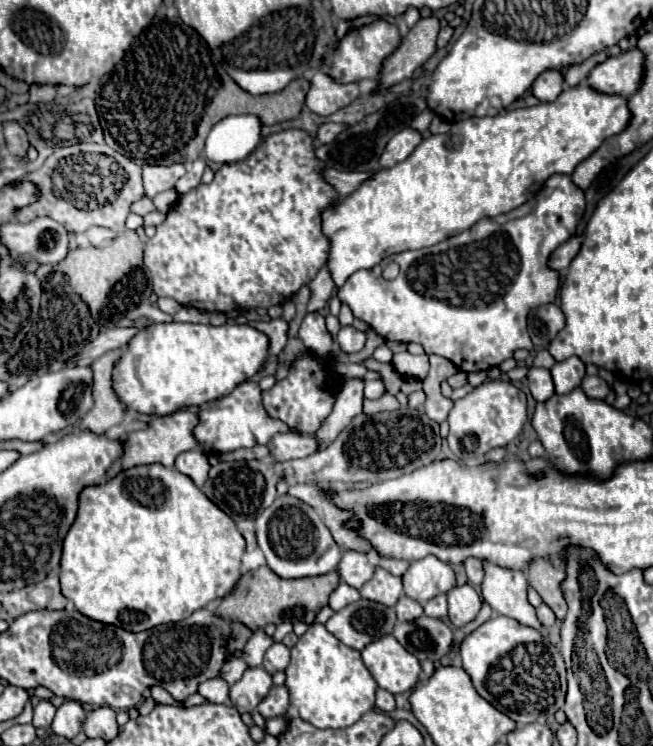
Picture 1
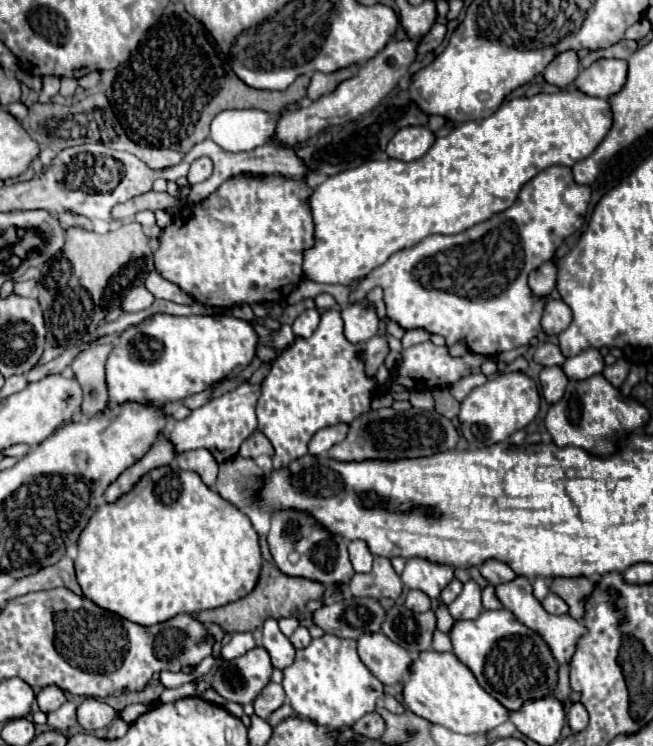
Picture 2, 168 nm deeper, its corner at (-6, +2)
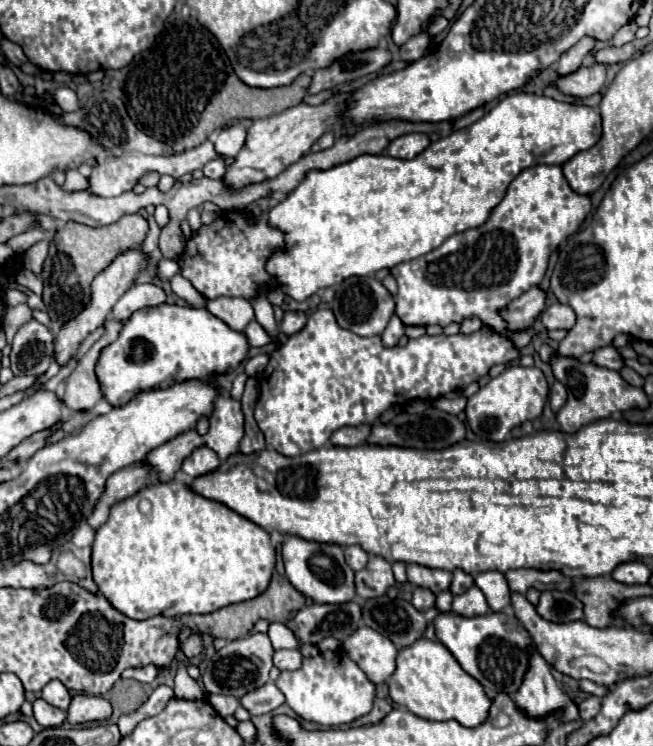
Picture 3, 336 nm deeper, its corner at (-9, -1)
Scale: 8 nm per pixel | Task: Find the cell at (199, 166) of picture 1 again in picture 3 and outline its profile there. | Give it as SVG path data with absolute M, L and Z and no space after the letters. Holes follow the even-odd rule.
M216 157L216 159L208 161L206 167L204 167L204 175L210 177L210 179L222 179L224 171L226 171L226 163L224 163L222 157Z

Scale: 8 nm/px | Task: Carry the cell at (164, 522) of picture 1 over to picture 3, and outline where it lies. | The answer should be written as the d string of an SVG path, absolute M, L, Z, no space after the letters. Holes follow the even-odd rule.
M170 481L170 483L156 483L156 485L146 485L144 489L140 489L134 497L128 497L120 503L116 503L110 511L110 519L98 529L98 535L94 539L94 545L92 545L92 573L94 573L94 579L100 587L100 593L118 609L122 611L124 615L132 617L132 619L148 619L148 617L154 617L154 615L164 615L164 617L176 617L176 615L184 615L184 613L212 613L220 607L226 607L226 605L232 605L232 603L240 603L240 601L248 601L248 599L254 599L258 597L260 593L266 591L270 579L272 579L272 573L274 573L274 567L276 567L276 549L274 545L270 543L270 535L256 523L252 523L250 519L238 515L236 511L228 509L224 503L218 503L218 501L210 501L198 493L194 493L188 485L184 483L176 483L176 481ZM140 499L150 499L152 503L152 511L148 515L140 513L138 509L138 503Z

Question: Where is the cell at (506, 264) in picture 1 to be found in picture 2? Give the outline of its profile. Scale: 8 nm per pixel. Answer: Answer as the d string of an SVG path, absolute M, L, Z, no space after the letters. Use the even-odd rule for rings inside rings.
M551 166L539 176L535 176L529 184L525 184L517 202L505 212L499 212L489 220L475 224L473 228L461 234L433 234L415 244L413 248L395 252L385 264L371 270L357 284L357 288L349 294L349 302L361 302L375 286L381 286L385 292L387 318L391 318L405 330L423 328L429 334L439 334L445 338L447 348L455 342L461 342L473 354L499 356L501 352L525 346L539 336L541 316L545 304L551 300L549 296L535 296L527 284L527 276L543 262L551 260L563 240L583 226L589 198L591 188L577 184L573 180L571 168Z

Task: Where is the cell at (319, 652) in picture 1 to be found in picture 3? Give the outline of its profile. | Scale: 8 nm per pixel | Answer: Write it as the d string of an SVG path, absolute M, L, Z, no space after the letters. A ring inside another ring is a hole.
M322 651L316 657L308 657L298 671L280 671L274 685L284 693L286 703L298 717L324 727L338 727L368 713L376 695L374 683L368 681L344 651Z

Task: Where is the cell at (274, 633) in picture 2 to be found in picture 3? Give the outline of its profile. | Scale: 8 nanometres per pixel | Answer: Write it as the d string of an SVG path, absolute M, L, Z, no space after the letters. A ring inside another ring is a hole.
M278 649L274 653L274 665L280 669L280 671L294 671L302 665L302 655L298 649Z

